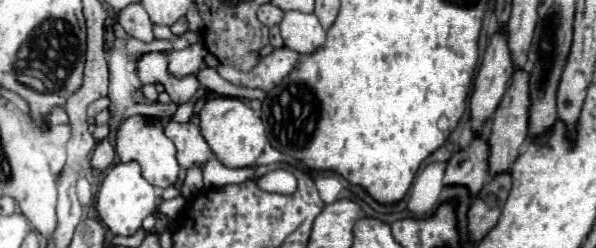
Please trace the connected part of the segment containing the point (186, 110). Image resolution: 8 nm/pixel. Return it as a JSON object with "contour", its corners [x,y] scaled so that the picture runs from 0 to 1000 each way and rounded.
{"contour":[[[339,355],[332,363],[332,379],[329,379],[329,387],[326,387],[319,411],[312,411],[312,419],[299,427],[299,444],[289,460],[289,484],[292,484],[292,492],[302,492],[302,500],[312,500],[312,492],[319,492],[319,468],[322,468],[326,419],[329,419],[329,403],[332,403],[336,387],[342,387],[342,363],[339,363]]]}

